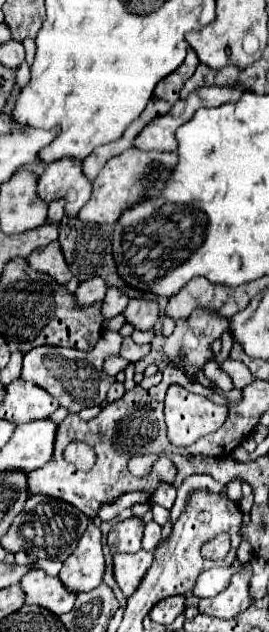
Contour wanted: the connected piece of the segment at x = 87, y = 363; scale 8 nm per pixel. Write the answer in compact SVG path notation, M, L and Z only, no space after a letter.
M106 331L106 337L102 337L96 347L88 353L78 349L66 349L66 347L36 347L24 355L24 367L22 367L22 379L32 381L52 393L62 407L66 407L70 413L78 413L84 407L102 405L106 401L106 393L110 385L116 381L114 377L104 375L102 361L108 355L116 355L122 343L122 335L116 331Z

